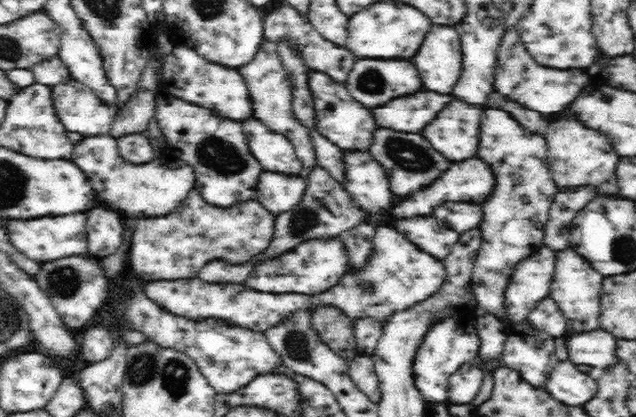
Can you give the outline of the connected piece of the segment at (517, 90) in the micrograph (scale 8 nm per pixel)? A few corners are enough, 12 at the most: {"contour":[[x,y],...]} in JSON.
{"contour":[[515,26],[499,46],[495,90],[553,116],[589,84],[541,68]]}

